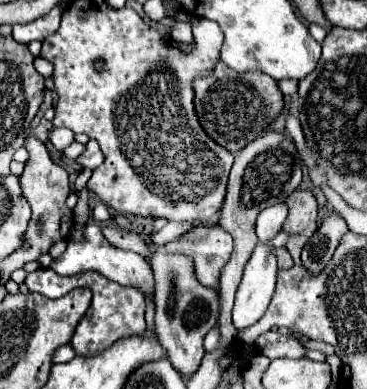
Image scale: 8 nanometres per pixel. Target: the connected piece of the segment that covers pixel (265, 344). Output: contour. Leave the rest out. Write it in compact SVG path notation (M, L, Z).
M267 331L259 335L255 345L257 345L257 351L269 359L275 359L275 357L297 359L305 355L305 347L297 341L297 337L285 337L277 331Z

